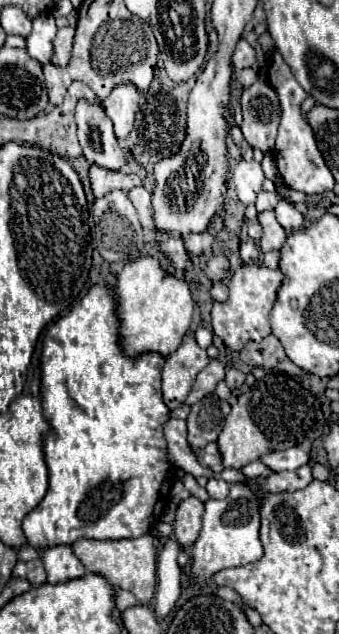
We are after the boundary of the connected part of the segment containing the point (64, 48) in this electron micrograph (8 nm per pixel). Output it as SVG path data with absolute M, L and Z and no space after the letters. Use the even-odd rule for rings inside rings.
M61 29L55 37L55 57L51 59L57 65L65 65L69 61L69 31Z

